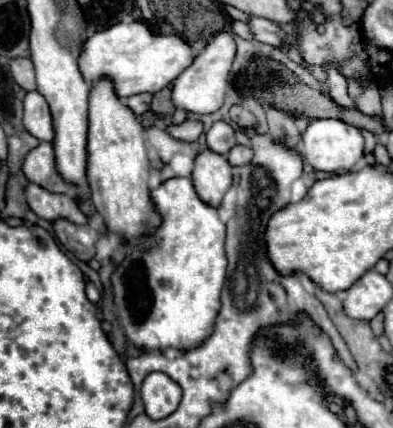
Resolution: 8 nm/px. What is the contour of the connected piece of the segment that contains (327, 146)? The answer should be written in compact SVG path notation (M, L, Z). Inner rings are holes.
M313 120L303 132L303 158L315 168L323 172L349 172L355 162L363 156L363 136L359 128L349 126L341 120Z

